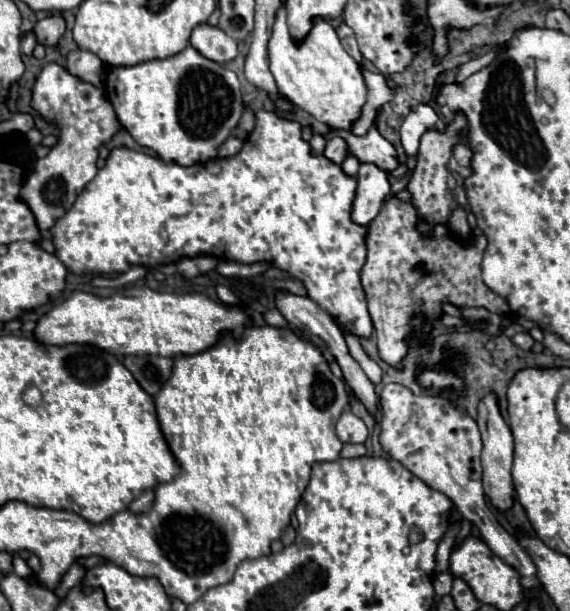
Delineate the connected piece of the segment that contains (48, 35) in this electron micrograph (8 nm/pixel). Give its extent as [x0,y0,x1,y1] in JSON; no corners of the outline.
[33,16,65,46]

